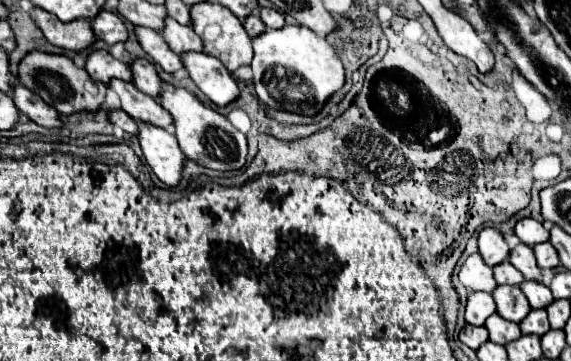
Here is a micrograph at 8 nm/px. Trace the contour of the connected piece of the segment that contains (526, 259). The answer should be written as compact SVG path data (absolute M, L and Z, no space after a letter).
M518 243L512 251L510 251L510 257L508 261L524 275L524 279L536 279L540 281L540 269L536 265L536 259L534 259L534 251L532 247L524 245L524 243Z

